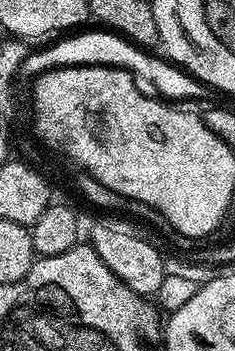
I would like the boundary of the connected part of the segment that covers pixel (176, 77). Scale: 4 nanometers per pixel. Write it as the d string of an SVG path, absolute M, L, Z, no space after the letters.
M79 30L74 34L64 35L62 38L56 39L59 40L56 44L51 44L48 48L41 49L40 52L32 51L29 56L29 68L32 68L32 73L48 72L51 68L64 66L114 66L128 69L140 77L143 75L156 88L154 91L160 97L171 102L187 102L183 101L187 99L199 100L202 98L203 92L205 93L205 85L196 80L190 72L184 72L182 68L160 58L158 55L156 55L157 57L147 57L148 53L132 44L130 40L125 40L122 36L110 30L83 31L87 30Z

